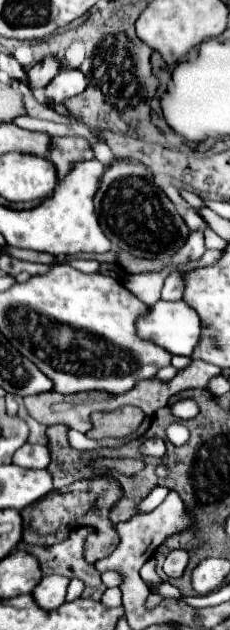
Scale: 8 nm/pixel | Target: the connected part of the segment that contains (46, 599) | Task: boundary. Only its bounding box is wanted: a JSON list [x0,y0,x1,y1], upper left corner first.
[33,575,71,609]

